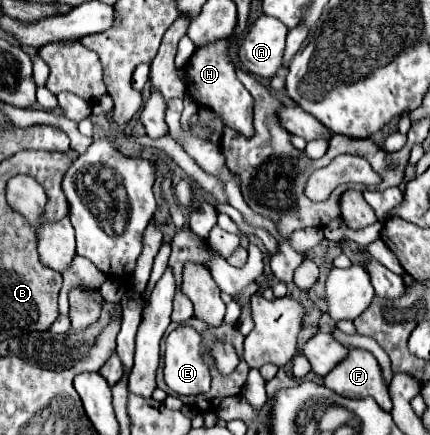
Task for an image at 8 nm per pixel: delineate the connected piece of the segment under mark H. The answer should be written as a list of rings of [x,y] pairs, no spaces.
[[[227,39],[215,41],[203,49],[197,49],[189,61],[187,67],[187,79],[189,79],[189,95],[195,103],[201,103],[215,113],[219,113],[227,127],[237,129],[241,135],[251,137],[253,135],[253,99],[251,93],[243,87],[243,83],[237,79],[235,67],[231,65],[227,57]]]

